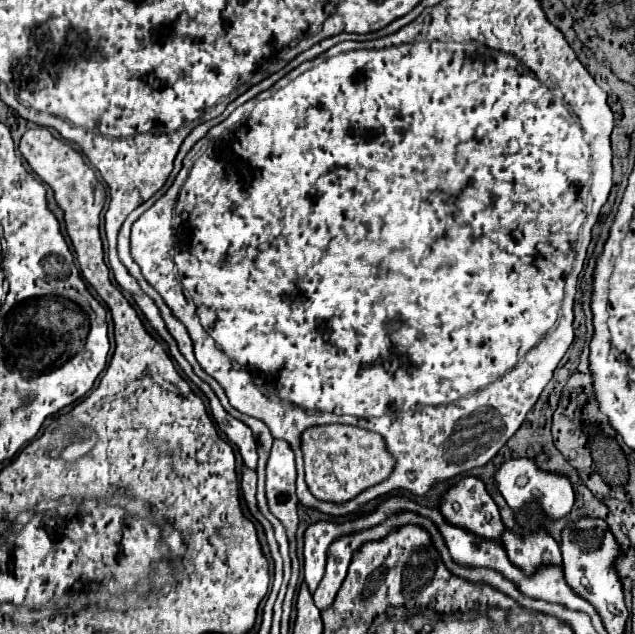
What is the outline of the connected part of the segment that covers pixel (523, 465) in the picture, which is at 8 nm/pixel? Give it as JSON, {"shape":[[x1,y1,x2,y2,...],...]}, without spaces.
{"shape":[[518,457,518,459,508,459,504,461,496,473,494,479,498,483,498,491,502,493,502,497,506,499,506,503,514,509,518,521,524,525,526,523,526,515,522,513,526,503,538,503,542,507,542,511,550,517,550,519,558,519,558,517,566,517,574,505,574,489,570,485,570,479,564,473,558,471,544,471,536,465,534,459,530,457]]}

